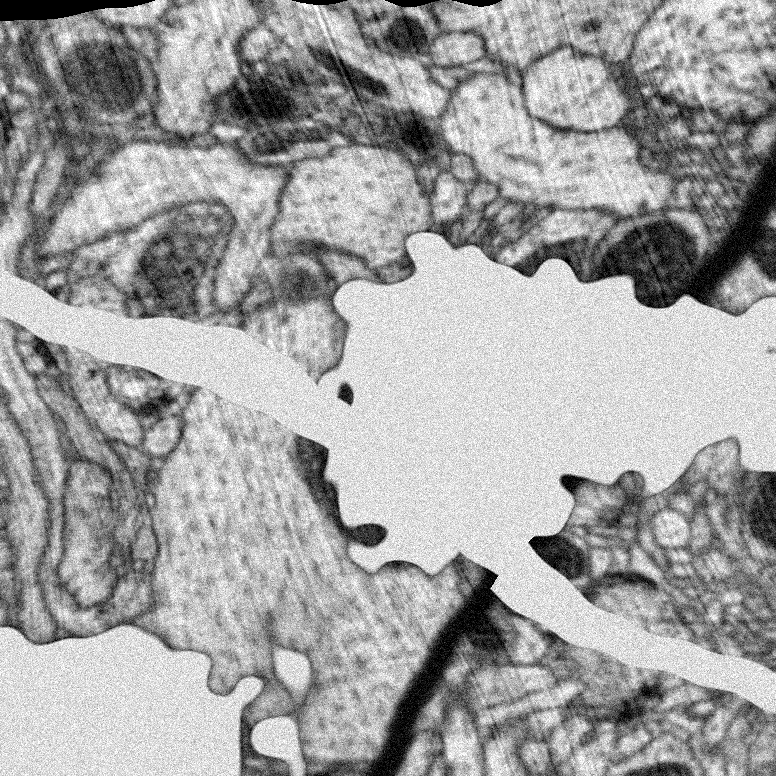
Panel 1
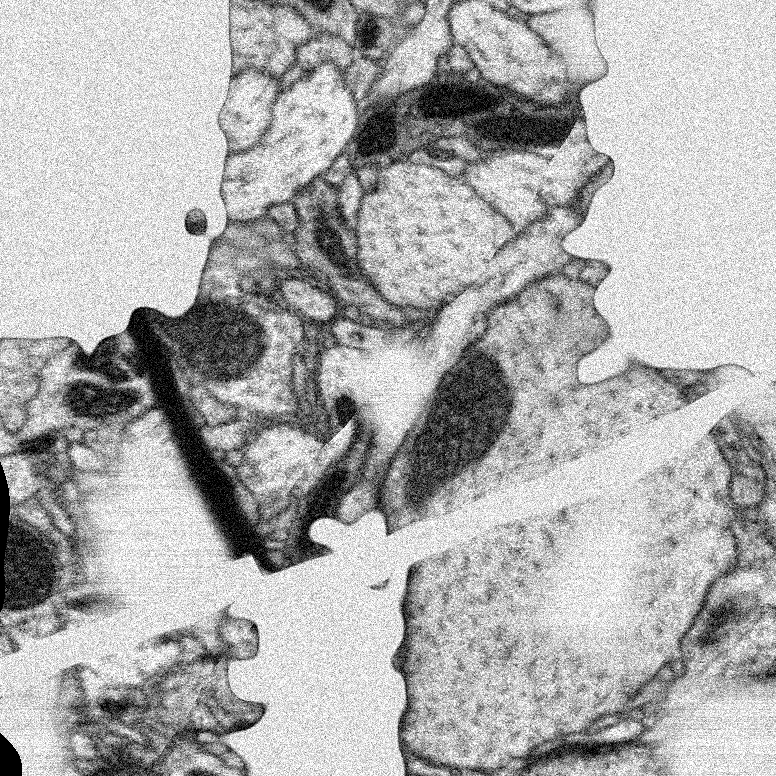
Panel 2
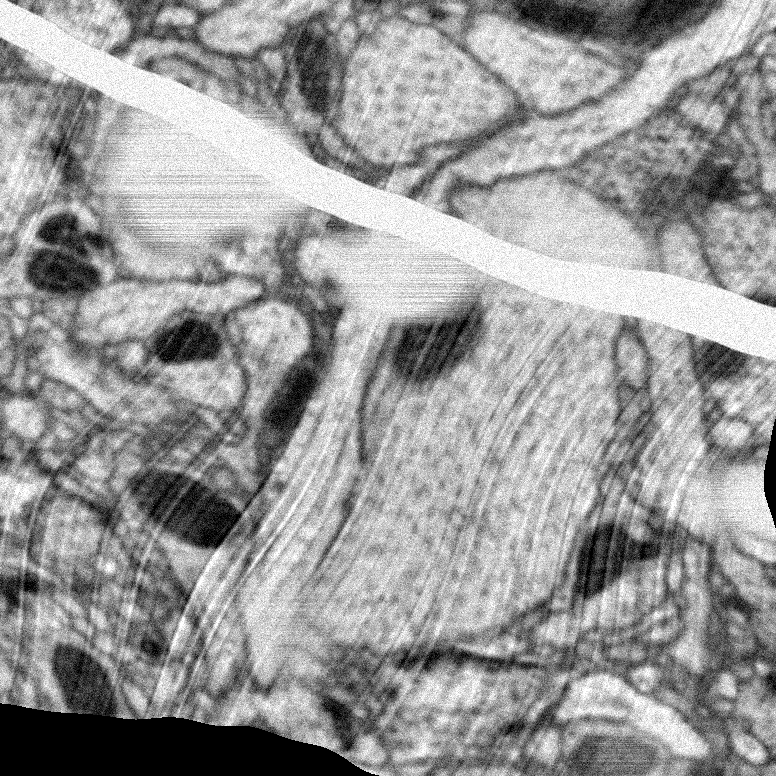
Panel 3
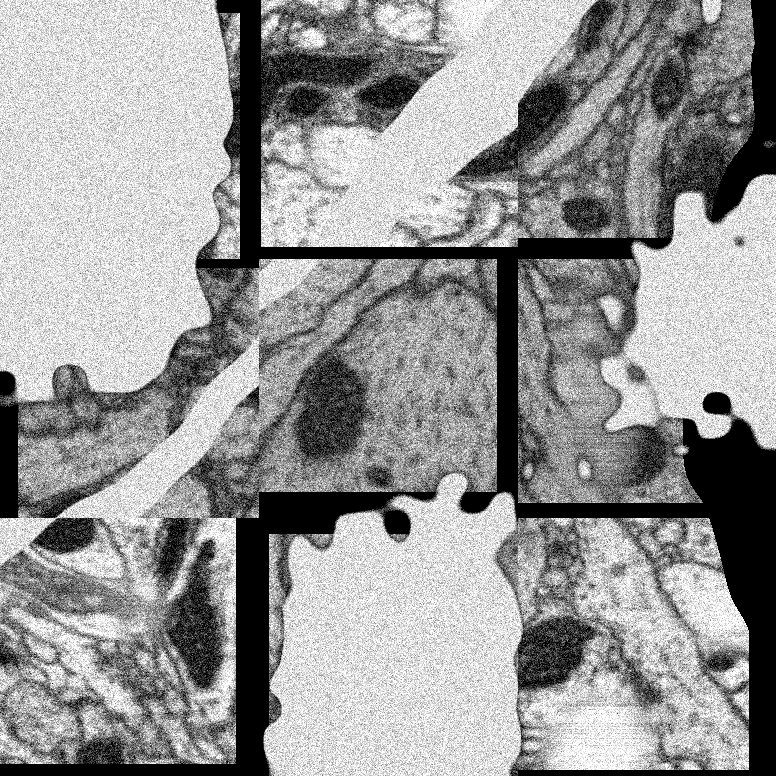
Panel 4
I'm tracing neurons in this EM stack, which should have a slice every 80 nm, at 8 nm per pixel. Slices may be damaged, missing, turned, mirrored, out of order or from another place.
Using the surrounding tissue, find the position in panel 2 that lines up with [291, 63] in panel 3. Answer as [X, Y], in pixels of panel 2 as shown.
[297, 212]

